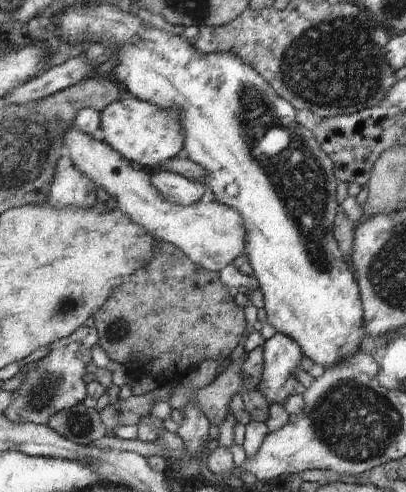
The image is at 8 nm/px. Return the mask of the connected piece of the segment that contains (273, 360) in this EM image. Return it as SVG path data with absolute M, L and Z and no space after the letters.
M276 333L264 342L264 366L260 383L256 386L263 398L271 405L274 402L284 404L297 384L297 372L300 370L303 353L299 345L289 336Z

